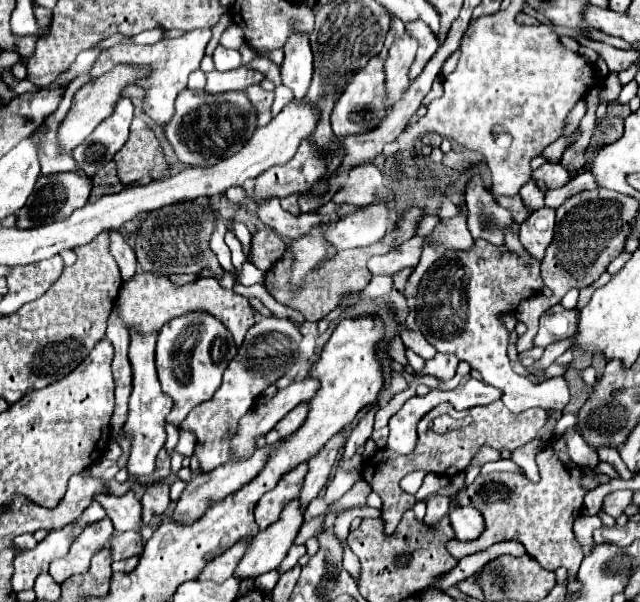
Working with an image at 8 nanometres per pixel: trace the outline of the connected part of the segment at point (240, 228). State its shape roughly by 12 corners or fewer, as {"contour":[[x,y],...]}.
{"contour":[[231,221],[231,231],[249,257],[251,233],[245,223]]}

